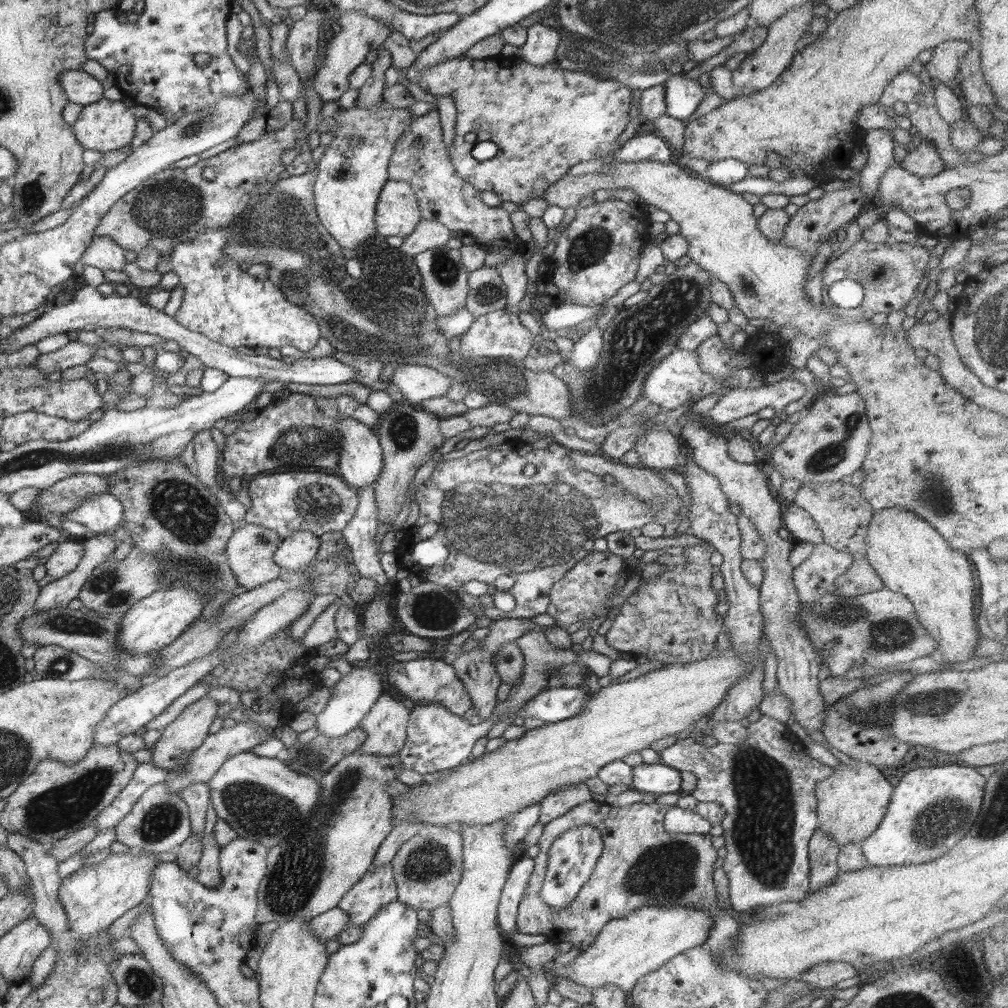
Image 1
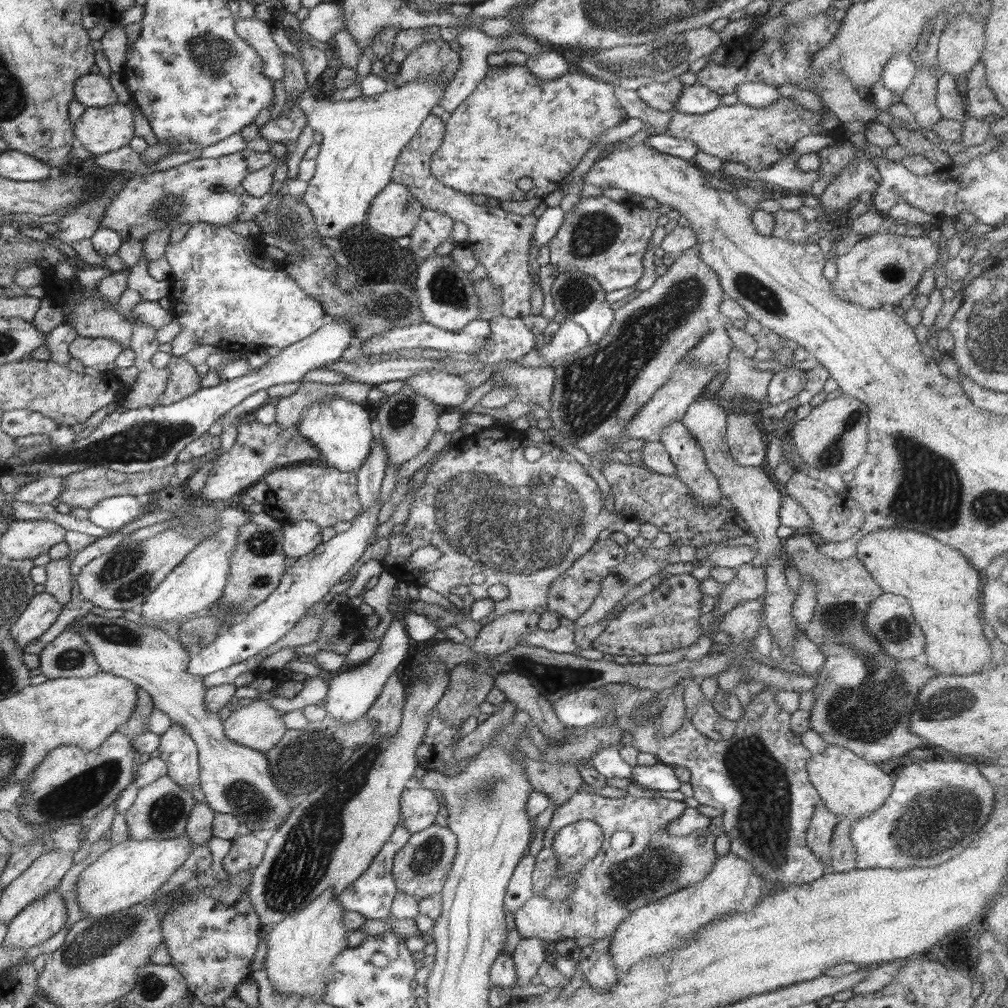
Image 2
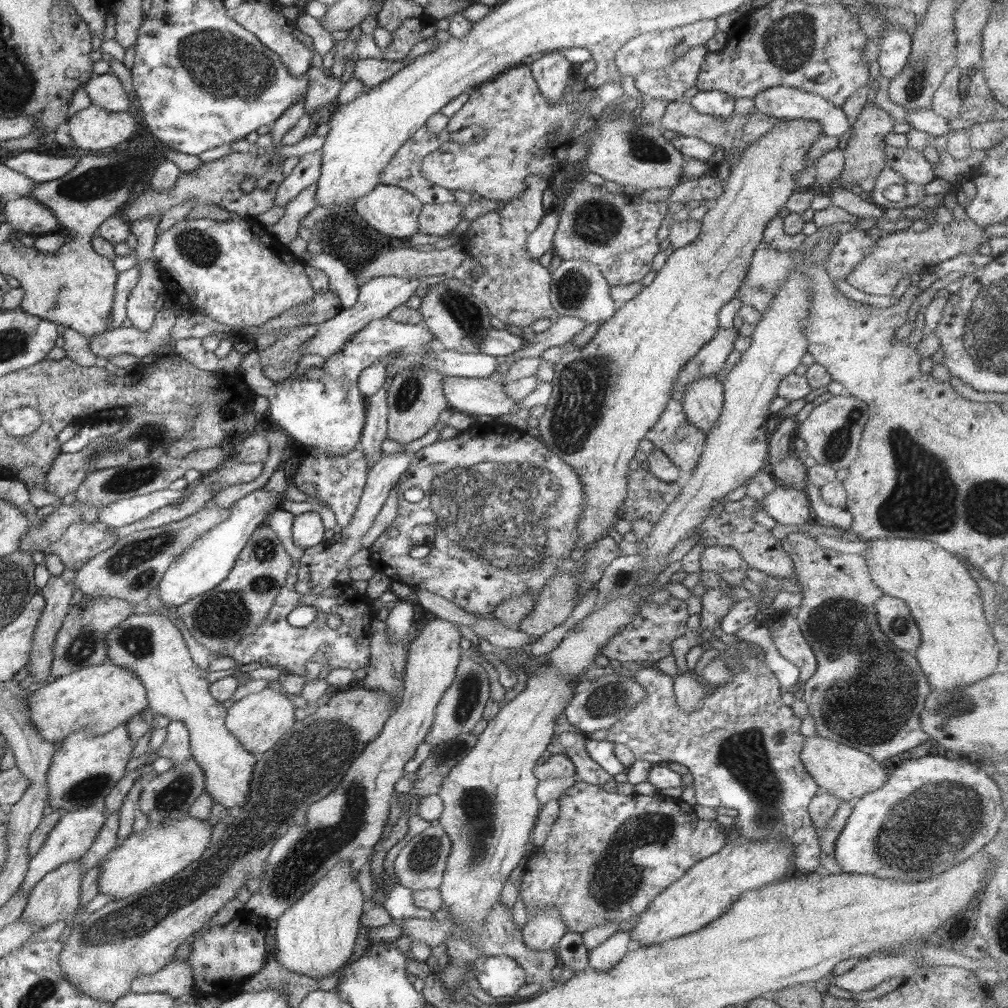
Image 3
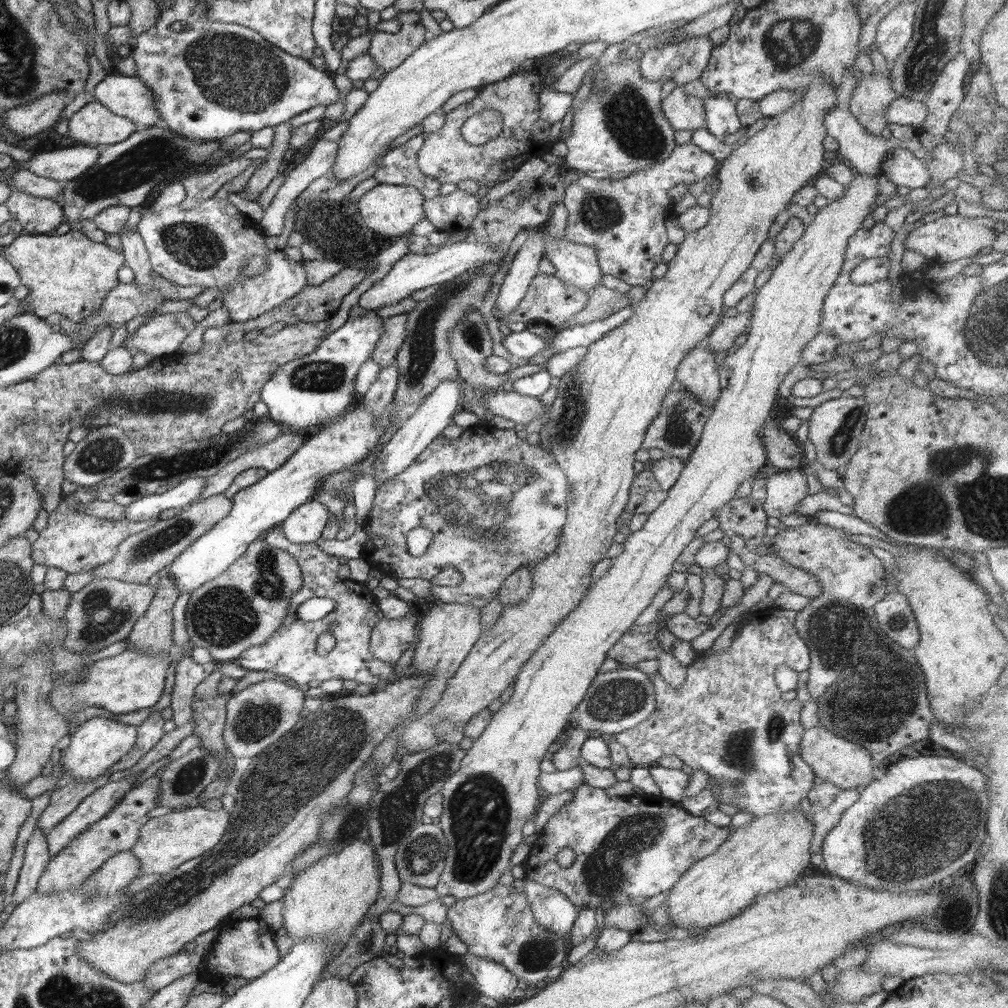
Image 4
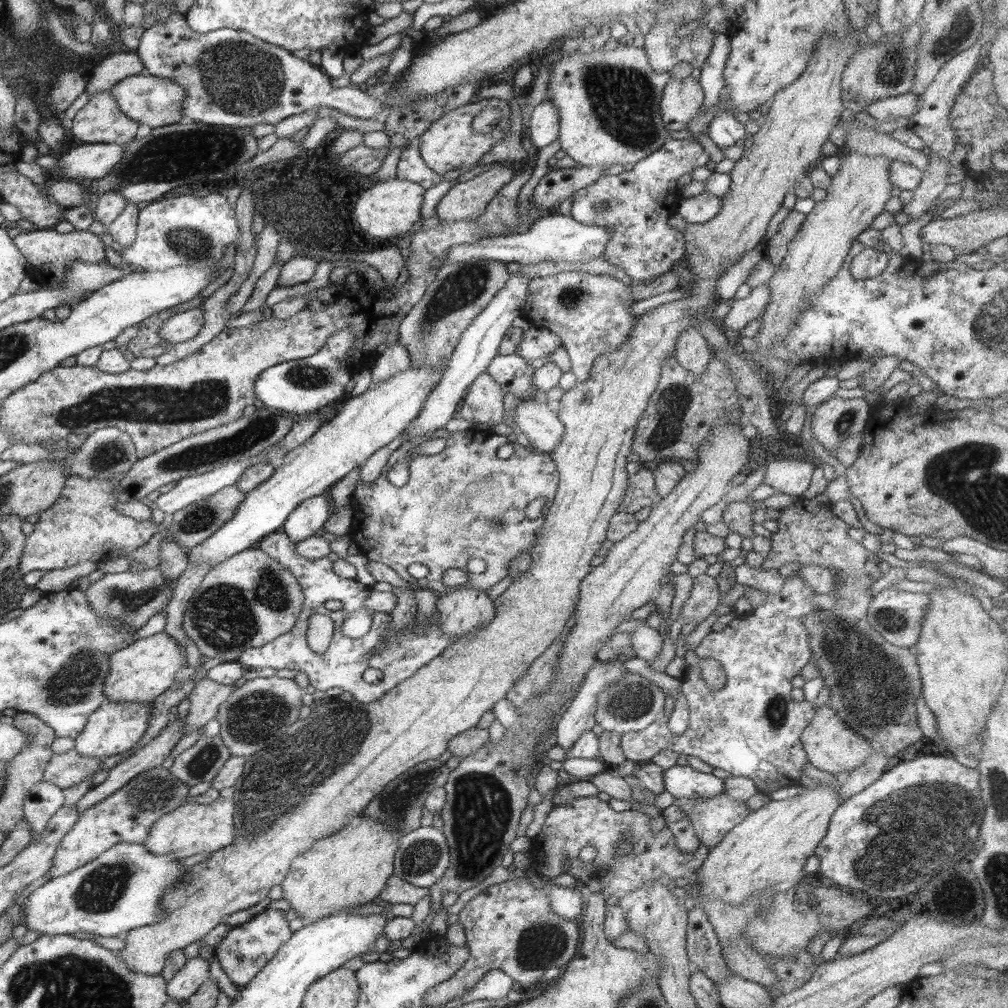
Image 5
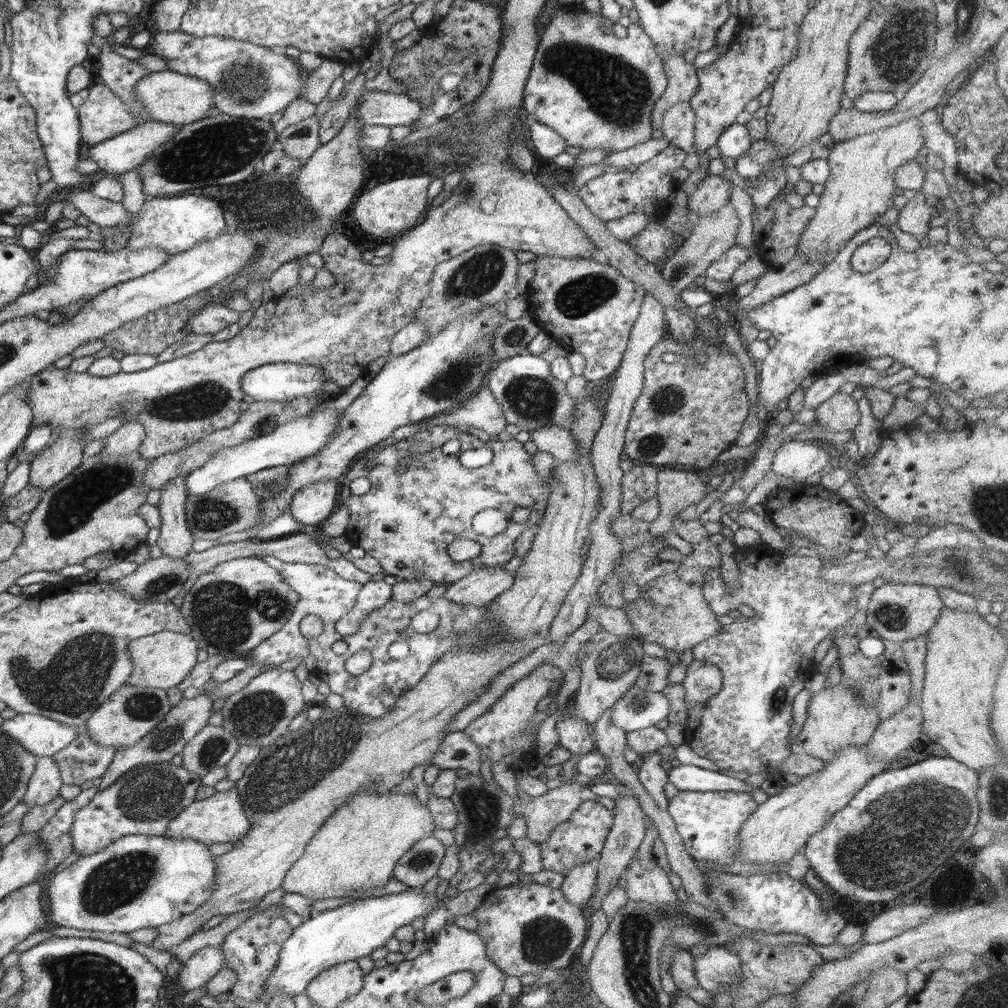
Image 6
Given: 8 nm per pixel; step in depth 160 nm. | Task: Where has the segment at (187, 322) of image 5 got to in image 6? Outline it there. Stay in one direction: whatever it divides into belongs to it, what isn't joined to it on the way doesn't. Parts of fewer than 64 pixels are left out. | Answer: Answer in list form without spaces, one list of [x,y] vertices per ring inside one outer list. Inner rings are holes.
[[[212,302],[187,320],[188,331],[193,334],[215,335],[234,322],[237,323],[240,315],[222,303]]]

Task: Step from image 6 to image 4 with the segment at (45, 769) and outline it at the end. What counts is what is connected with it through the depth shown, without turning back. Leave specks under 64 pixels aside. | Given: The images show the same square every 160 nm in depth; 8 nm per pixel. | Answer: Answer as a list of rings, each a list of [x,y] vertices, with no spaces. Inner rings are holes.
[[[36,826],[26,844],[23,865],[11,901],[14,903],[14,908],[28,900],[30,895],[37,890],[39,878],[51,859],[45,836],[42,829]]]

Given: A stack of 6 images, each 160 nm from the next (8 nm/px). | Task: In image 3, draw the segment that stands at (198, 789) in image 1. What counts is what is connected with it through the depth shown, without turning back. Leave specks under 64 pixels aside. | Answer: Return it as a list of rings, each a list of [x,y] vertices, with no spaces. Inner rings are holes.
[[[170,721],[166,726],[168,736],[164,744],[158,748],[158,757],[166,757],[172,765],[180,766],[192,758],[190,754],[189,732],[182,721]]]

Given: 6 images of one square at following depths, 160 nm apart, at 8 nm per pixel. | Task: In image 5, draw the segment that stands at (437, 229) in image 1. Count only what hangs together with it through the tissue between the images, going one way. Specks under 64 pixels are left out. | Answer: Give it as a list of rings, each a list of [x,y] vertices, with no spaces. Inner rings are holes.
[[[499,163],[476,177],[456,183],[438,202],[435,214],[440,221],[464,221],[482,215],[497,192],[512,180],[514,169]]]

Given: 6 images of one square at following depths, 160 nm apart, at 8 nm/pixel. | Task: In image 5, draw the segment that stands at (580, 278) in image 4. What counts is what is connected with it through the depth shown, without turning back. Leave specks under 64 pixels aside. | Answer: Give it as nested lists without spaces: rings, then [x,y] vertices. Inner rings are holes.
[[[561,214],[539,216],[532,228],[524,234],[511,234],[480,240],[468,246],[454,246],[448,250],[442,265],[462,263],[468,259],[486,259],[506,264],[511,262],[522,265],[535,265],[543,261],[564,261],[570,266],[578,267],[591,259],[600,257],[605,246],[610,242],[612,233],[608,229],[579,224],[576,220]]]

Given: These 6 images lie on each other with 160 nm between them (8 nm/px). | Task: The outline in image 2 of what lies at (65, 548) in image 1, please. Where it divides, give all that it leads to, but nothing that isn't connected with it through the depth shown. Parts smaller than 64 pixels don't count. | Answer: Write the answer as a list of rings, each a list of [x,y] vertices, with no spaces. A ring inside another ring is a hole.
[[[67,556],[63,559],[51,560],[45,565],[47,572],[47,580],[43,583],[46,587],[45,591],[53,594],[63,608],[70,600],[70,590],[74,586],[70,565],[71,561]]]

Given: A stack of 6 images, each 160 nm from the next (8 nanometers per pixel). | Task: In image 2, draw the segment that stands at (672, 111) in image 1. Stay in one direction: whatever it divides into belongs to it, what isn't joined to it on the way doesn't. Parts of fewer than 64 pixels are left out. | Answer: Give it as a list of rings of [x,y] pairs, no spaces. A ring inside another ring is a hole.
[[[697,82],[684,85],[674,109],[686,114],[704,114],[720,106],[720,97],[720,94],[712,92]]]

